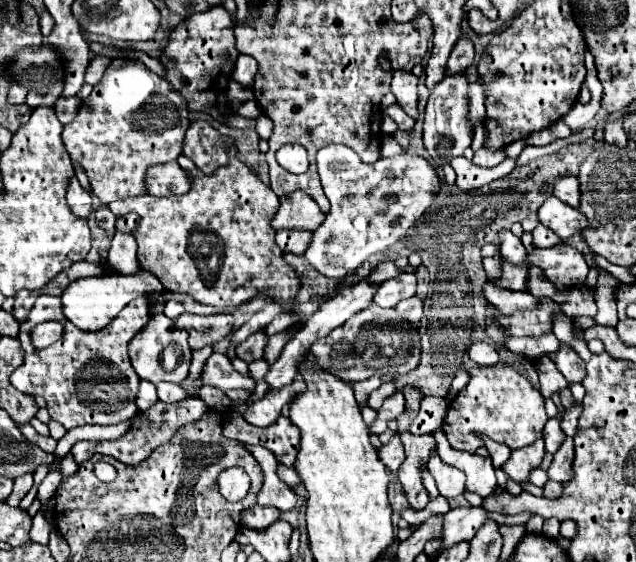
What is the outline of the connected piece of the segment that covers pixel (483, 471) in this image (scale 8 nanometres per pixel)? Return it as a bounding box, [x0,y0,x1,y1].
[433,427,497,497]

